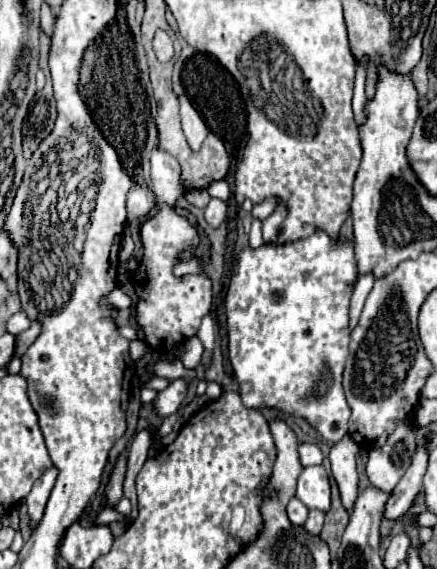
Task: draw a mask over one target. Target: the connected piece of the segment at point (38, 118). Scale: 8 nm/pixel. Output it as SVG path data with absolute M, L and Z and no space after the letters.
M43 87L37 91L27 117L23 119L23 155L29 159L39 143L51 133L55 121L53 89Z

